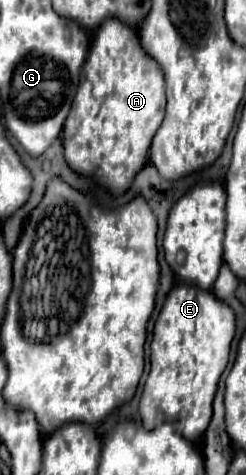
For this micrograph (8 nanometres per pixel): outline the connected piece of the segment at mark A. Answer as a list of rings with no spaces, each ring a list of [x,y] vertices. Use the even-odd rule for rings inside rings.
[[[107,18],[93,34],[89,56],[81,70],[79,88],[63,128],[65,158],[77,174],[89,174],[111,192],[125,192],[133,176],[143,168],[149,158],[151,140],[163,120],[165,108],[165,74],[155,58],[145,54],[139,44],[137,32],[117,18]]]

